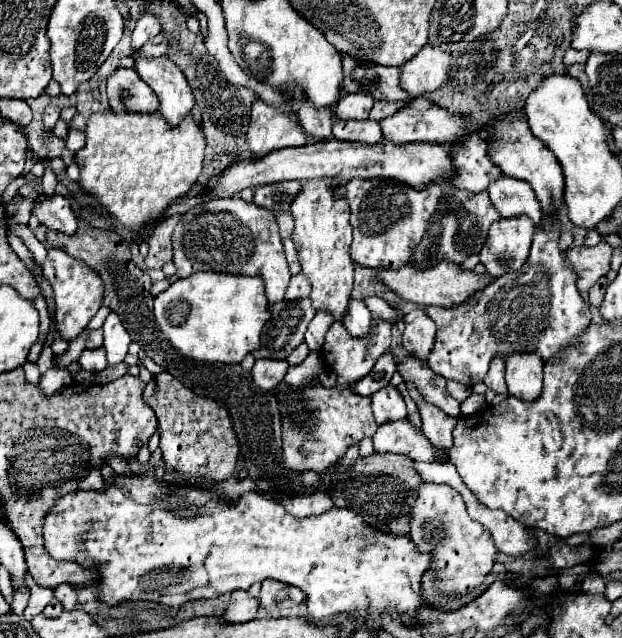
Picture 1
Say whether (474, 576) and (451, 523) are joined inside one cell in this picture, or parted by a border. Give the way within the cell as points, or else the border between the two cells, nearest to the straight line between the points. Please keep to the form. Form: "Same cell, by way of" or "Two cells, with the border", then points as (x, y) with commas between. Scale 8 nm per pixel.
Same cell, by way of (464, 550)

